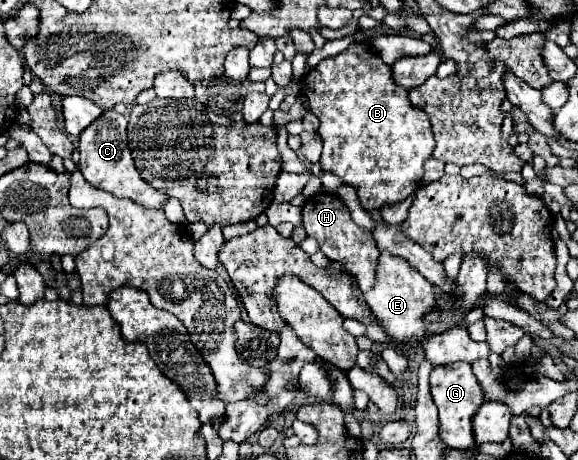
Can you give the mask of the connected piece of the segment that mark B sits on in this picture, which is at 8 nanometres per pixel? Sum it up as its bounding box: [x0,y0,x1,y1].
[302,44,434,214]

